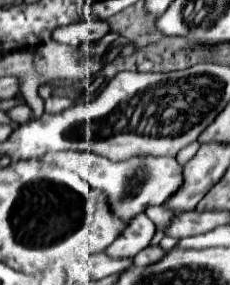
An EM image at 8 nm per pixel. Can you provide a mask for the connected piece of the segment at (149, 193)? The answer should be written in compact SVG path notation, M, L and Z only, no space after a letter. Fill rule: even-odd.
M90 151L84 153L72 153L74 155L74 171L96 189L102 189L114 209L114 213L124 219L126 223L136 215L142 213L148 205L162 205L182 183L182 167L176 163L174 157L150 157L150 159L130 159L130 163L110 163L108 159L102 159L98 155L90 155Z

